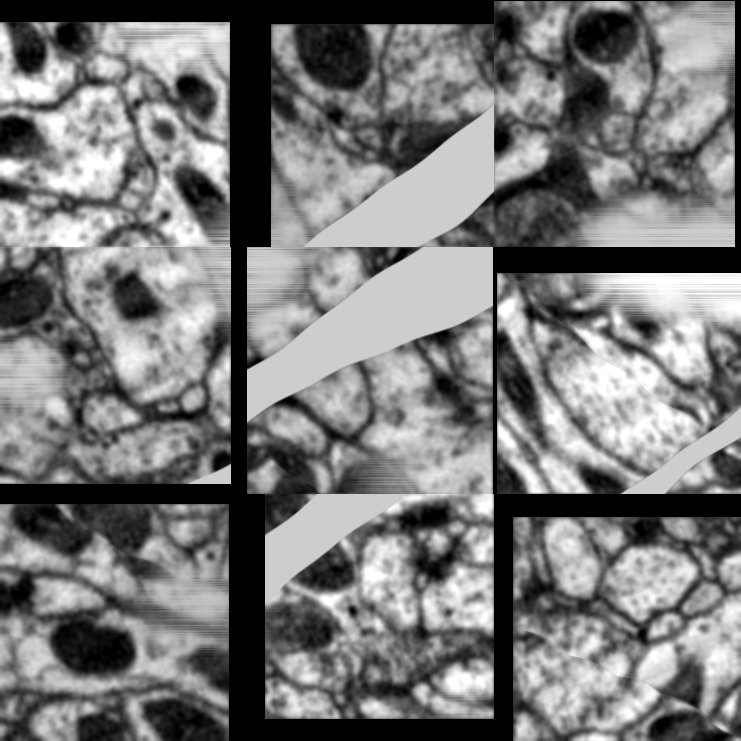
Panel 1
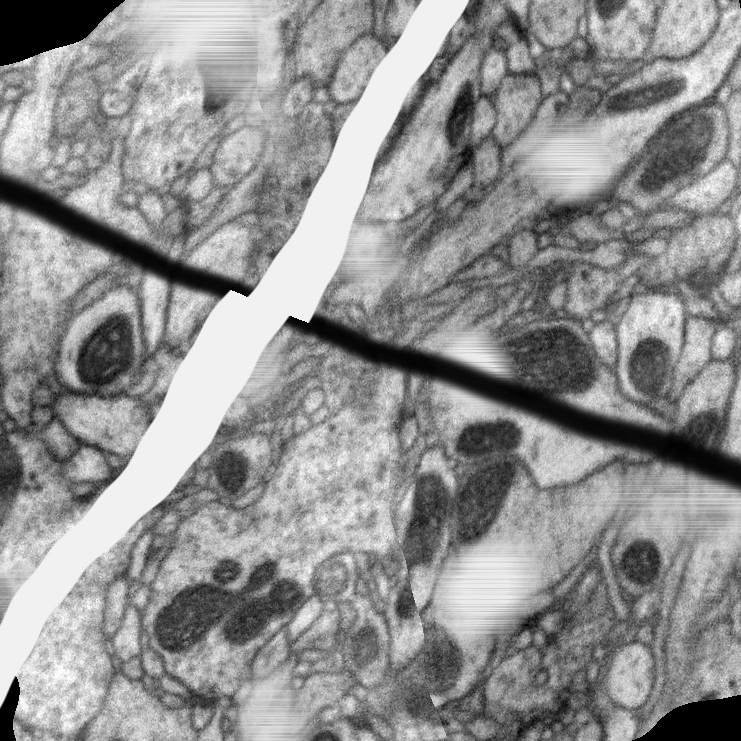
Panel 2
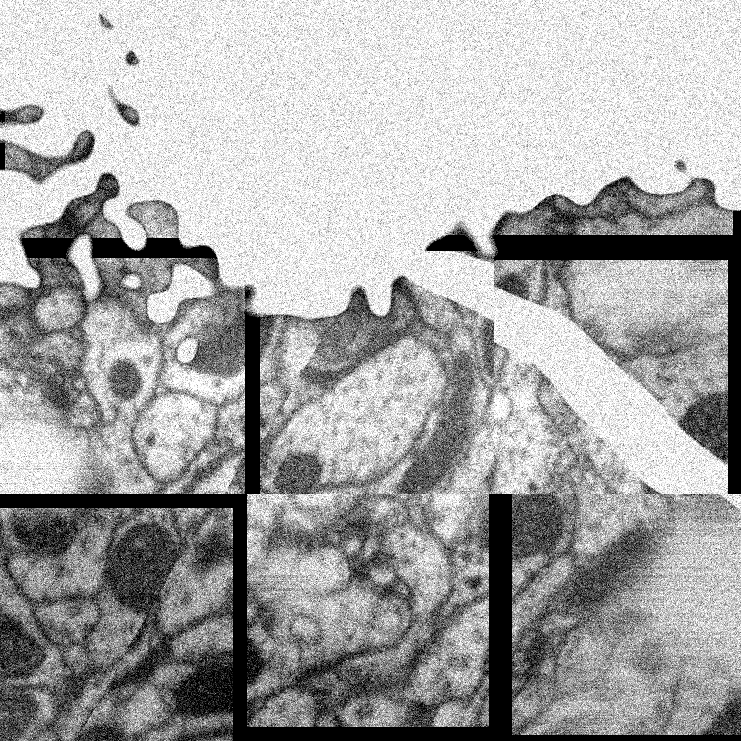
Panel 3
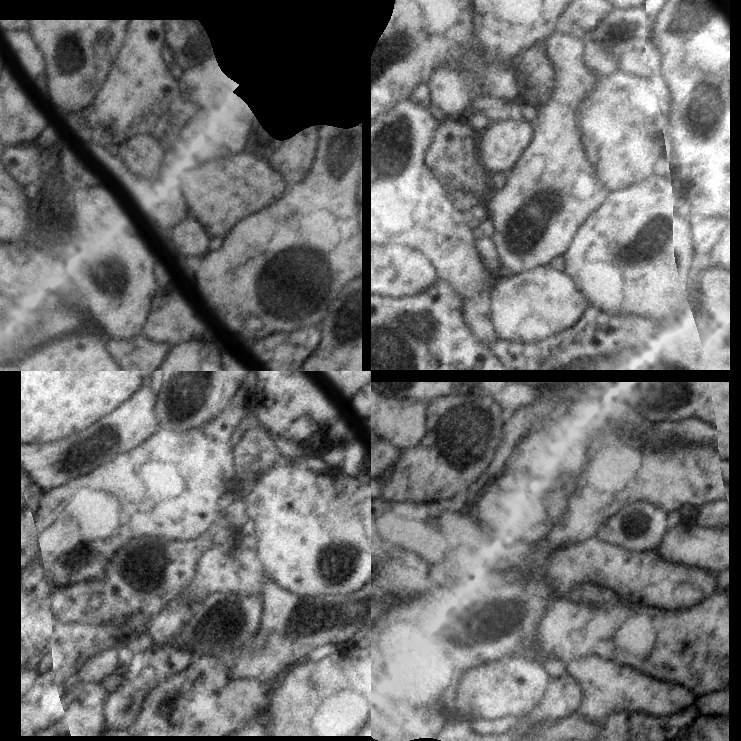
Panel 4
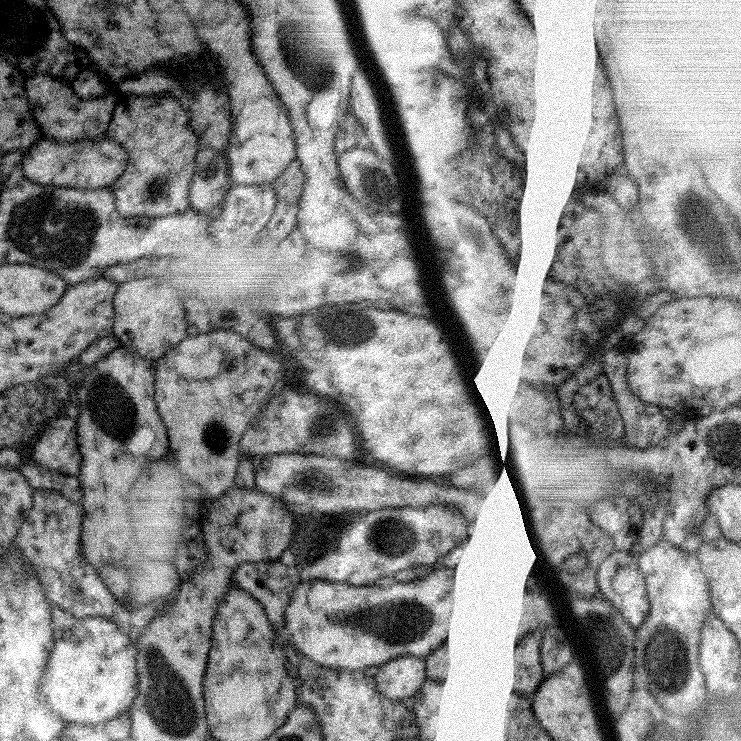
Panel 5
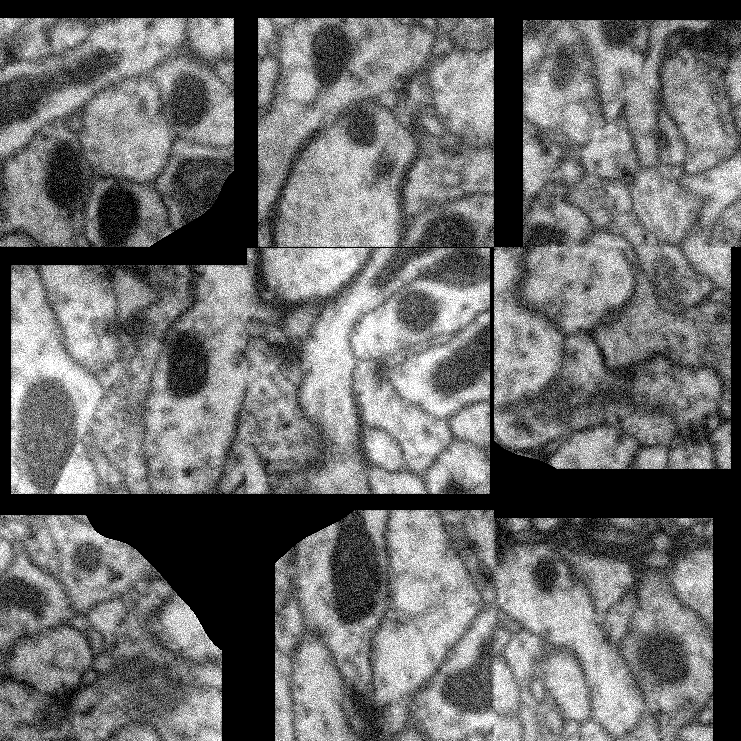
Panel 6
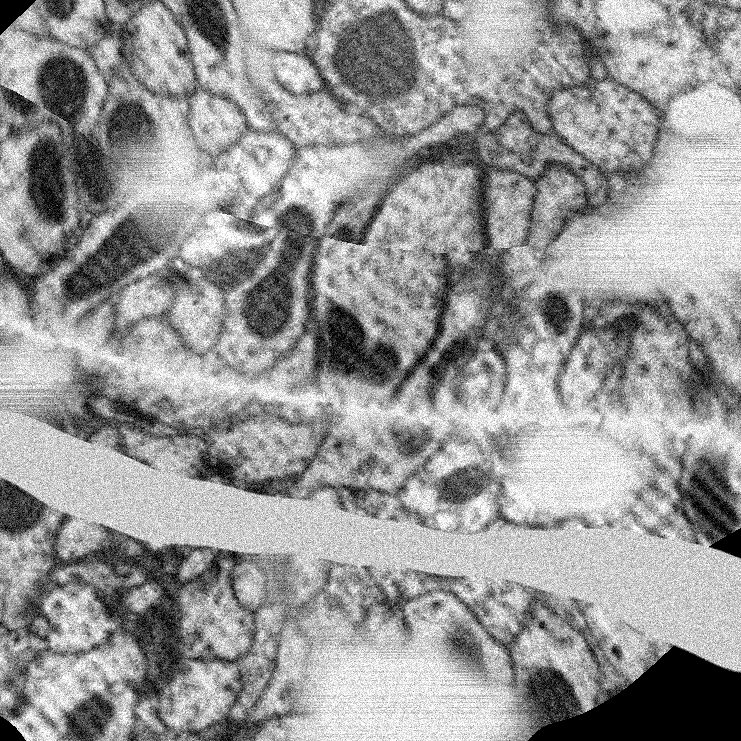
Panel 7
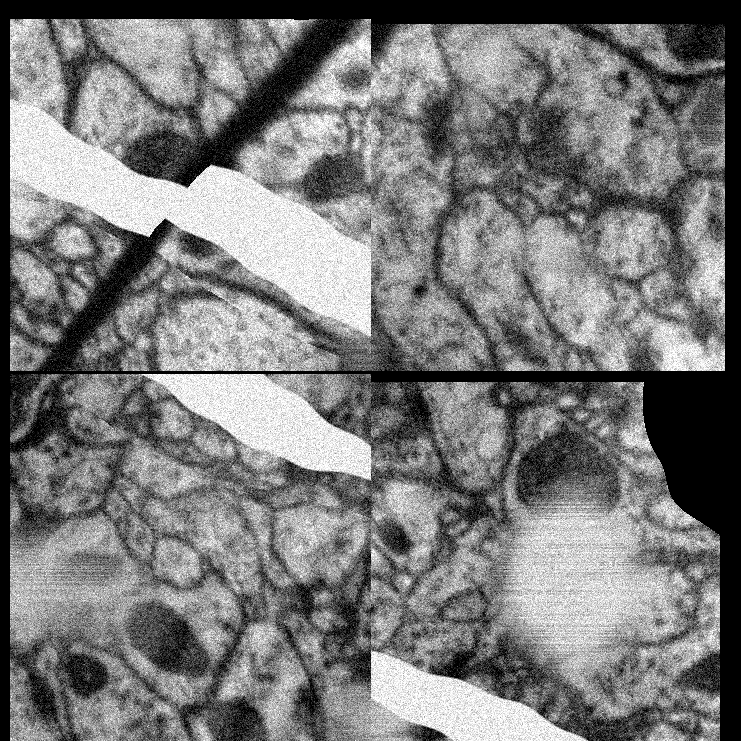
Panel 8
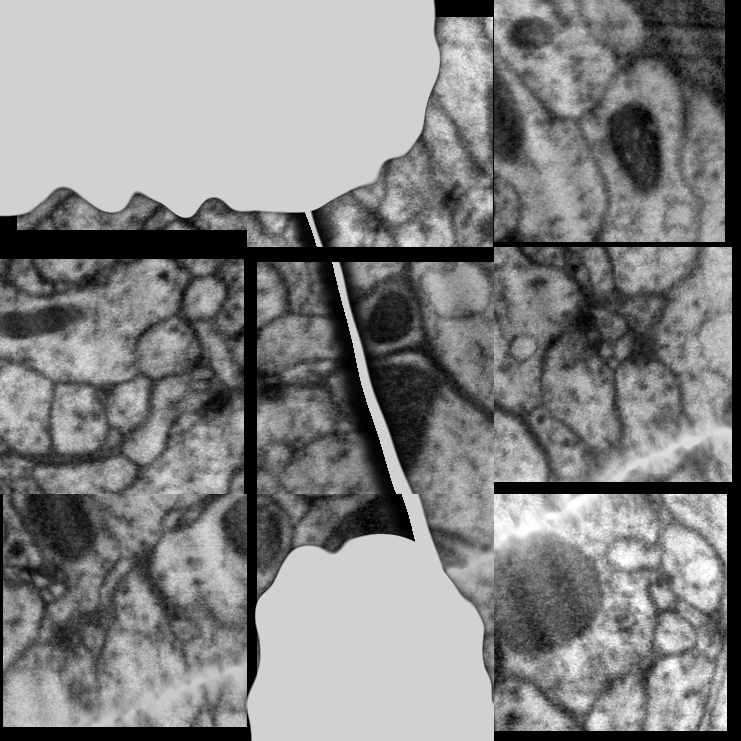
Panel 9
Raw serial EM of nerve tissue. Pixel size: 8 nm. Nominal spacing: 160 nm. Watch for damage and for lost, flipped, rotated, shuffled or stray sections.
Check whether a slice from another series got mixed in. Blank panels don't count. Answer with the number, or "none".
2

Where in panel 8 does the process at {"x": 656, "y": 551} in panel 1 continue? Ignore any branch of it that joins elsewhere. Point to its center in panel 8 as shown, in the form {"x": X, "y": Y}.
{"x": 127, "y": 28}

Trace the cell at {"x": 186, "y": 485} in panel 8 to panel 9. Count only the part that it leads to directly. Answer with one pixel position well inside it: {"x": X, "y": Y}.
{"x": 265, "y": 298}

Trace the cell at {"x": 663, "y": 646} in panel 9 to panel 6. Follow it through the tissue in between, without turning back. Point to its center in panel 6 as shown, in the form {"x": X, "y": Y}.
{"x": 249, "y": 485}

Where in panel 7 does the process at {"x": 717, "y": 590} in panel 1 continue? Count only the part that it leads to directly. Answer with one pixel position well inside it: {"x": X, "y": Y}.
{"x": 307, "y": 119}

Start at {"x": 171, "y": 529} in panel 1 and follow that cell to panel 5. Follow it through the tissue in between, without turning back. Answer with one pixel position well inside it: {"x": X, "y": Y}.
{"x": 63, "y": 117}

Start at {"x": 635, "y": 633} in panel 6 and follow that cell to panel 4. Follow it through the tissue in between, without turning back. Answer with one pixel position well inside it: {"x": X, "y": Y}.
{"x": 536, "y": 76}

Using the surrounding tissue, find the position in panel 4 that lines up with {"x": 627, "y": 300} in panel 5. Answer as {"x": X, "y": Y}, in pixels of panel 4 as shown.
{"x": 230, "y": 550}

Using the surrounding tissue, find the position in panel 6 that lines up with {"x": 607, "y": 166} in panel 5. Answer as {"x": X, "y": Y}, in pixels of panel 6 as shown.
{"x": 88, "y": 323}

